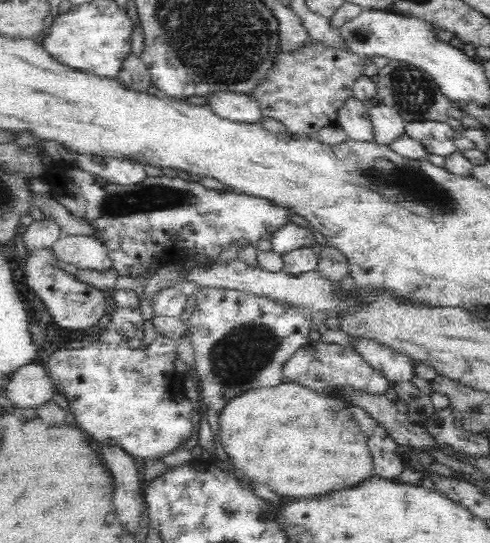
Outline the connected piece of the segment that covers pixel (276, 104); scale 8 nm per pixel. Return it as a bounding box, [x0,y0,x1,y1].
[248,37,367,136]

